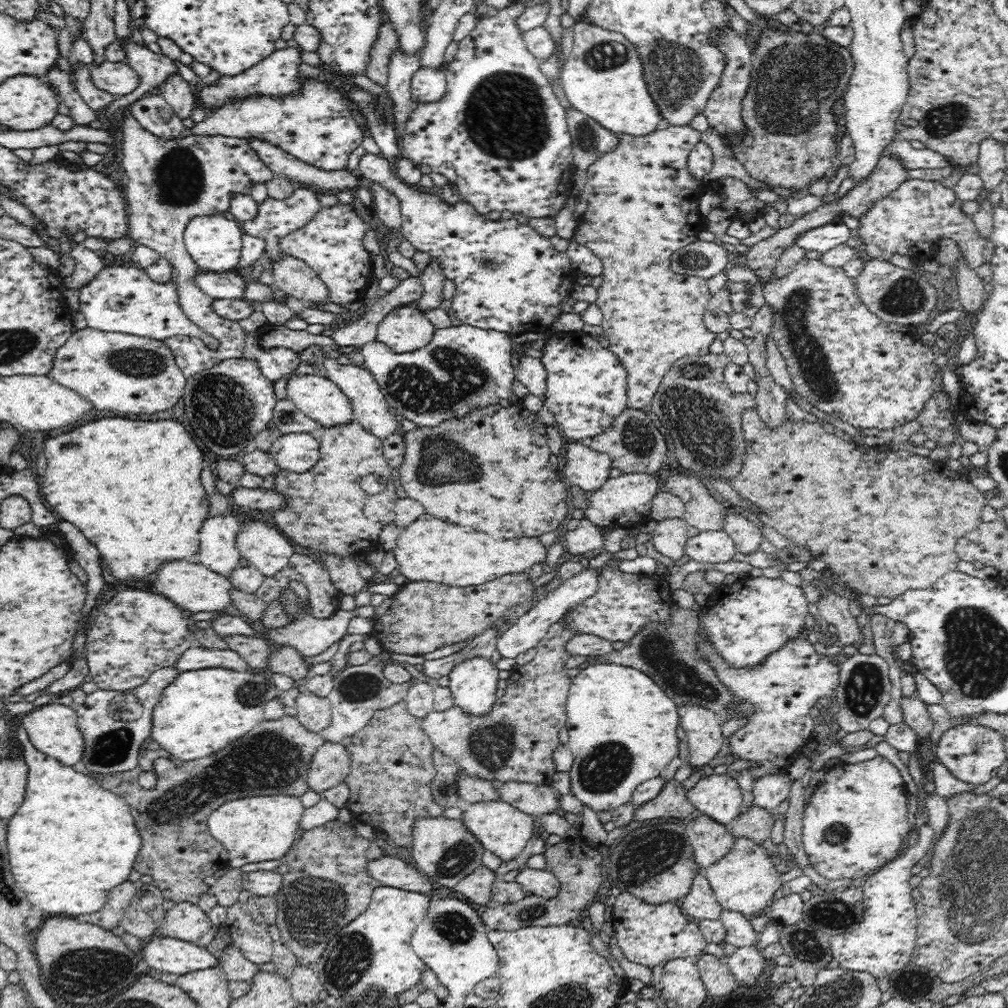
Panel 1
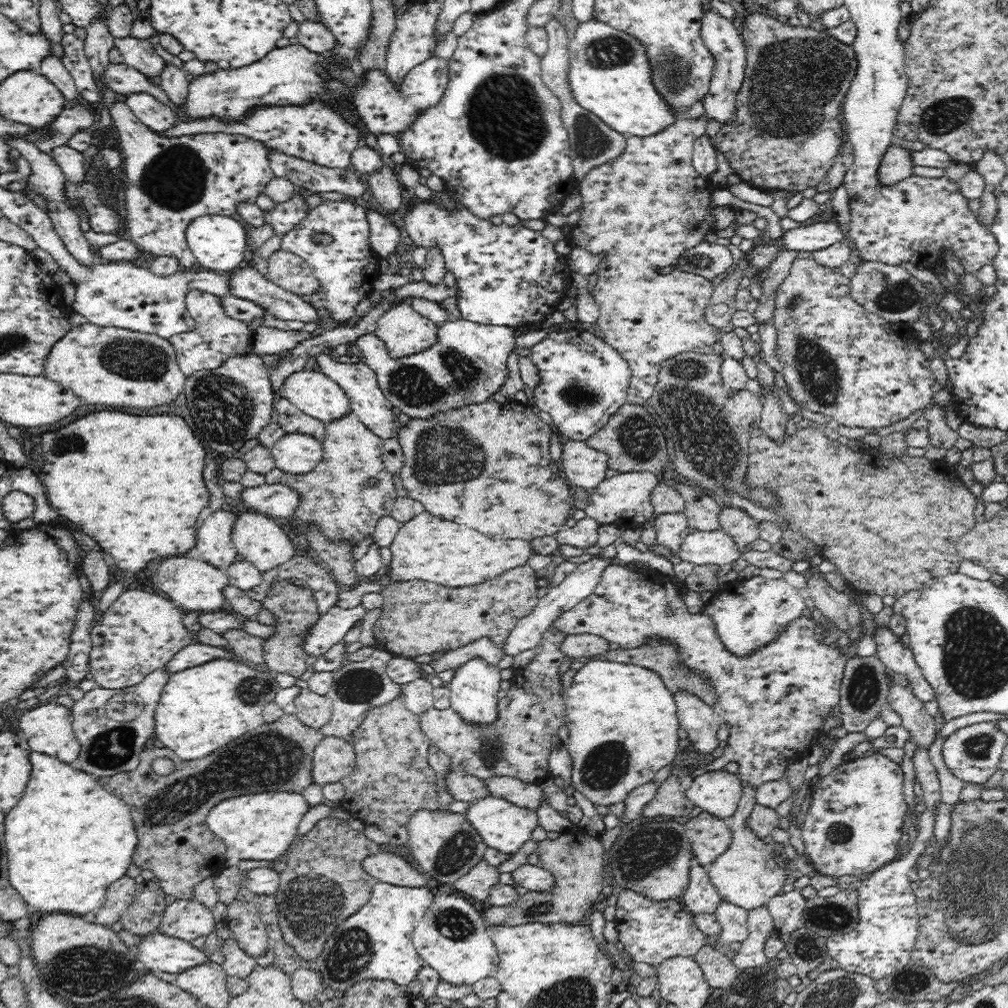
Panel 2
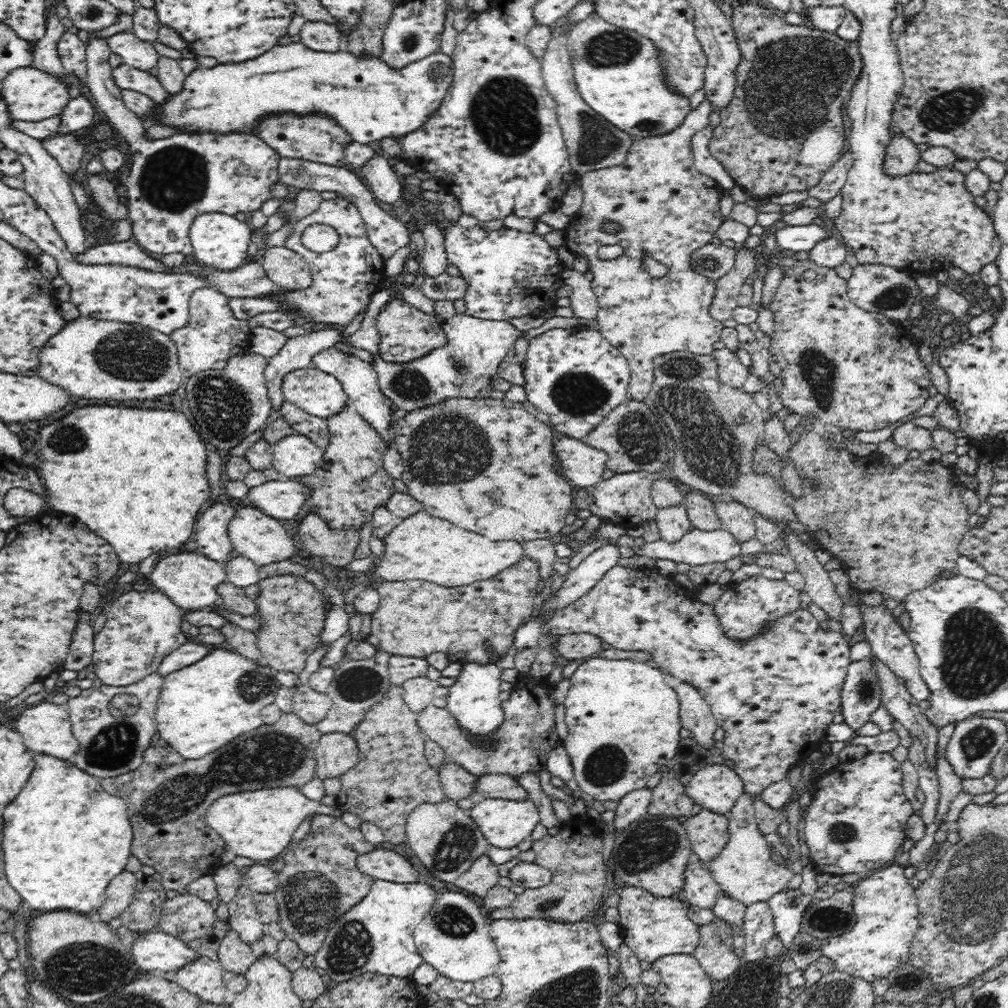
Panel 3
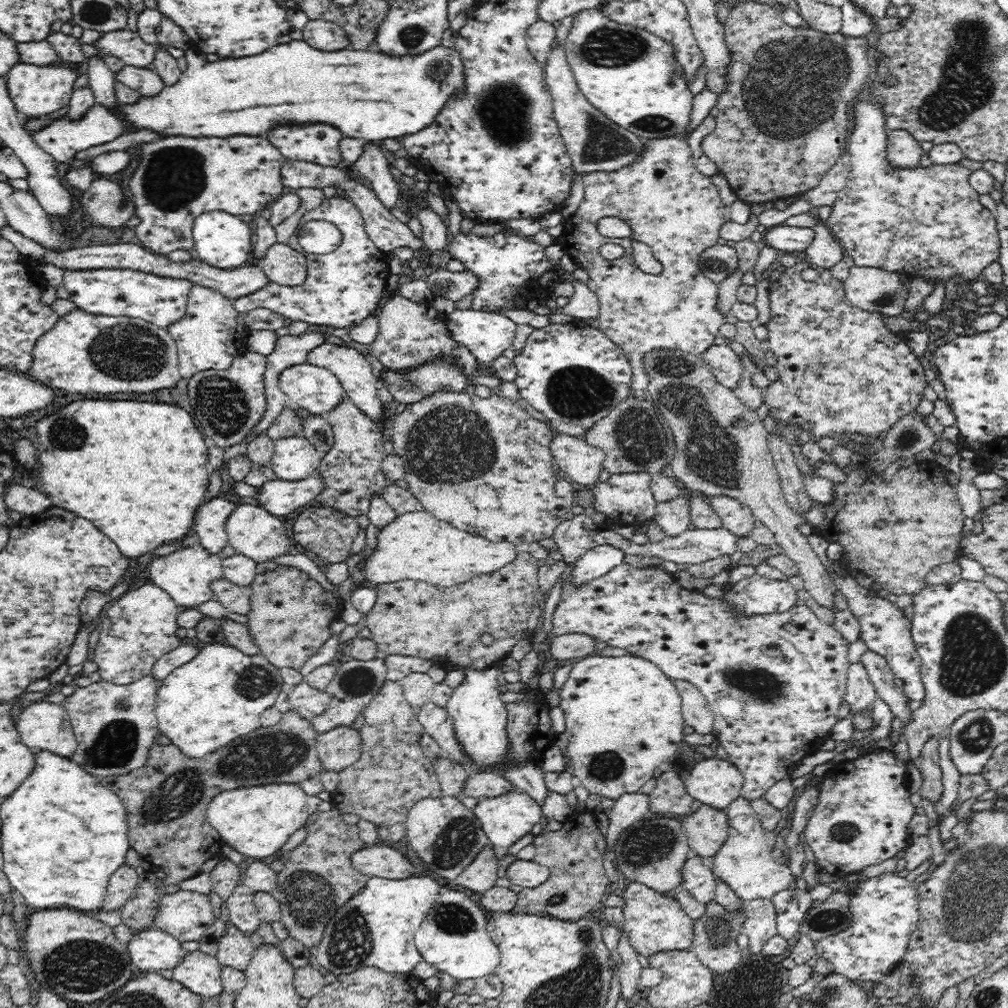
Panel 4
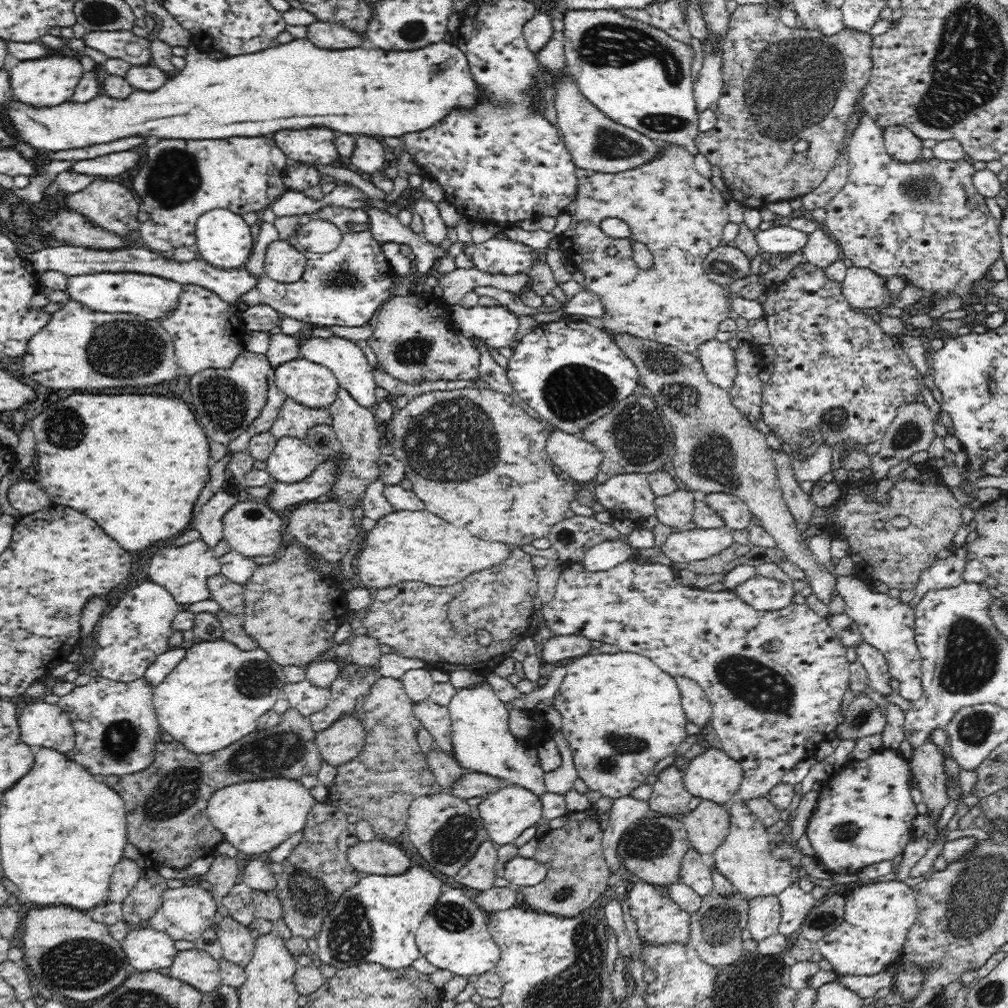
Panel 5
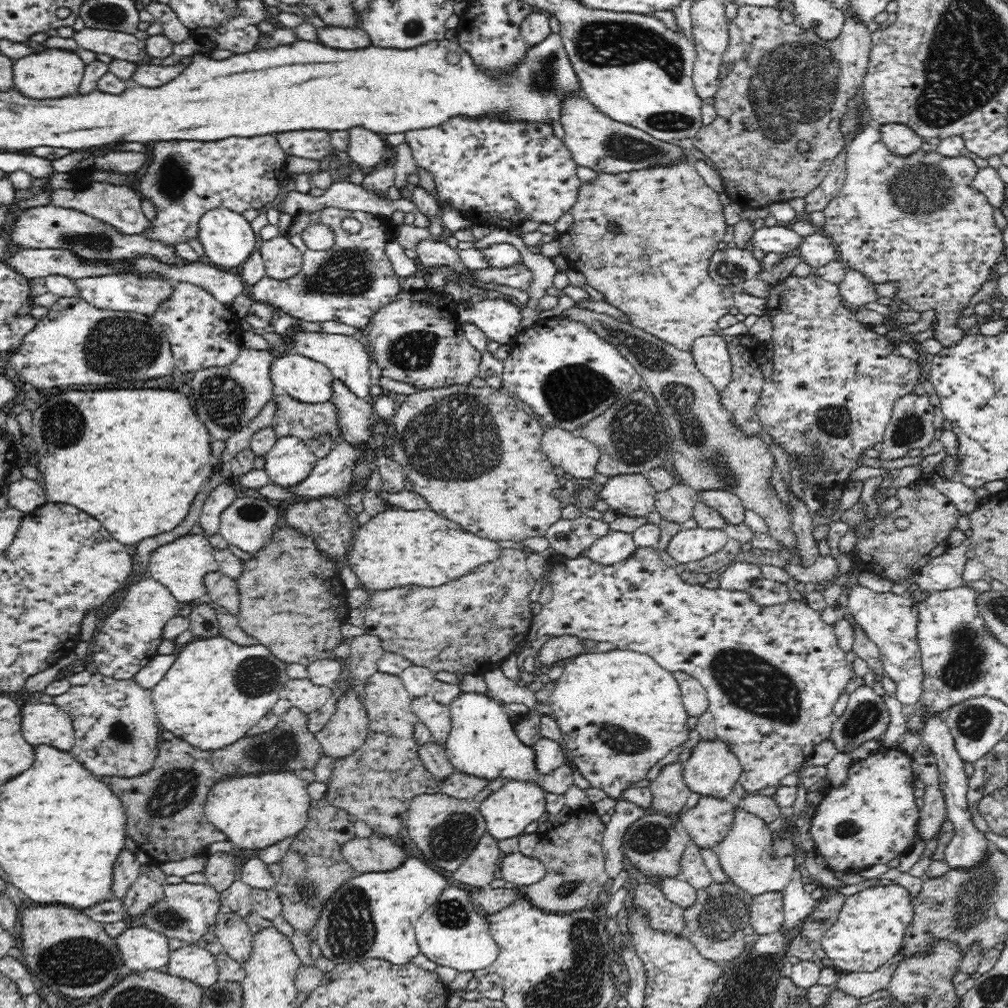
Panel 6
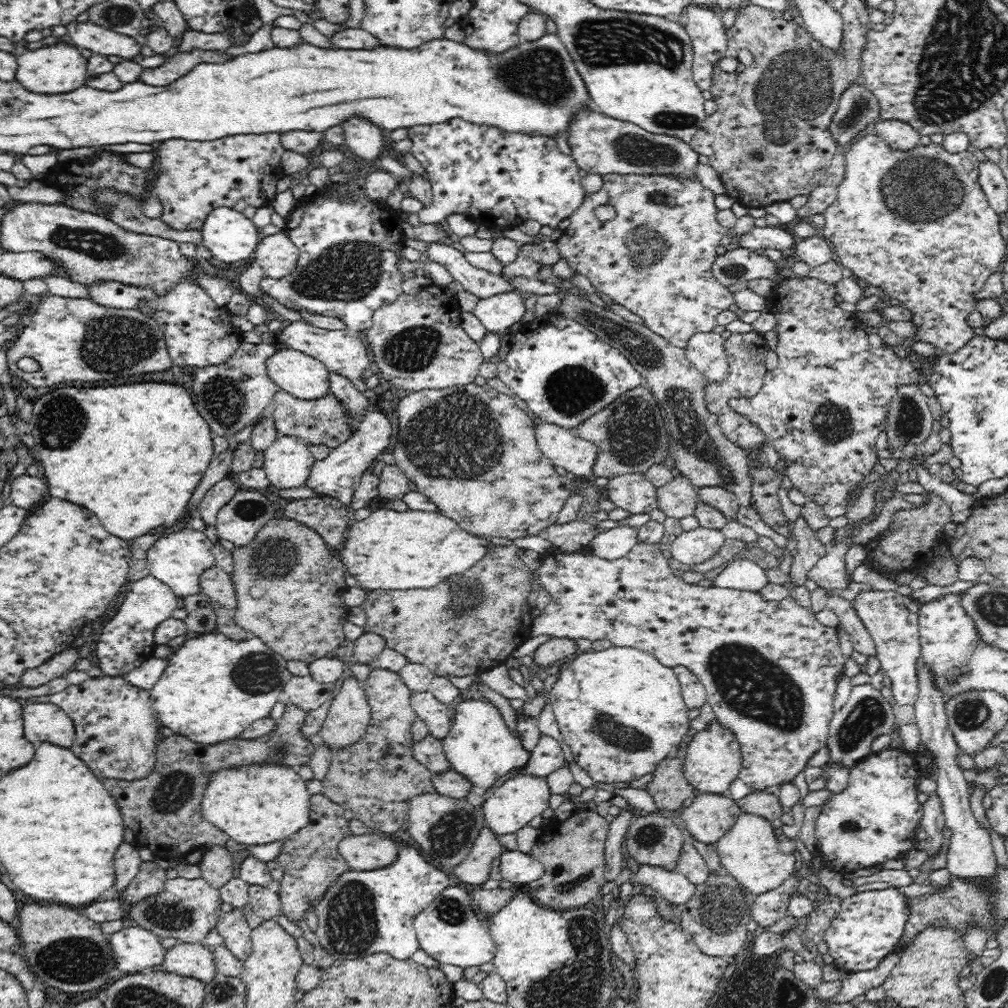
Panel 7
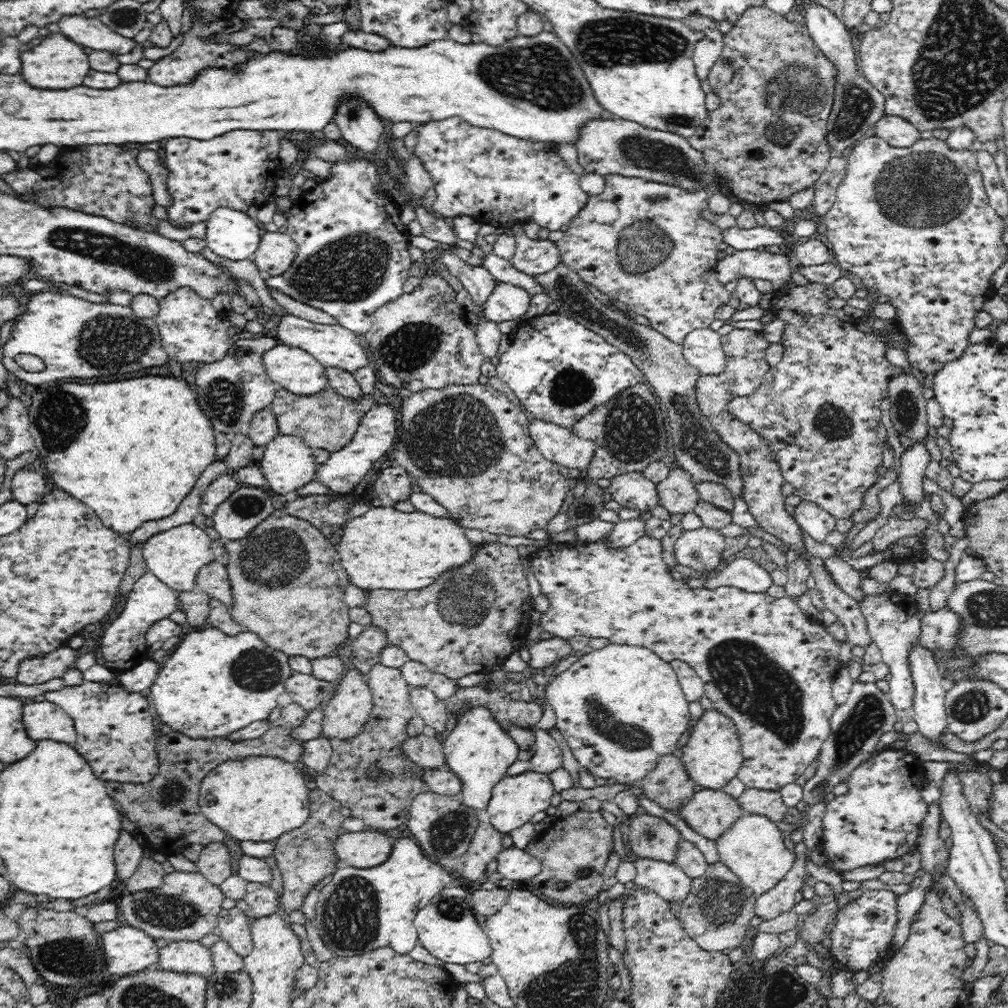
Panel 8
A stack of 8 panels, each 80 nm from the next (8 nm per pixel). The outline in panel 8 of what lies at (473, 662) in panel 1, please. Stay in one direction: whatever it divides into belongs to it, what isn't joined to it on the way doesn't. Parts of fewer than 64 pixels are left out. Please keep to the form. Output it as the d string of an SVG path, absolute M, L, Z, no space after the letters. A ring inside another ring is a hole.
M483 704L466 708L457 718L456 725L442 741L446 768L462 781L460 801L473 809L486 809L492 788L506 776L506 770L522 753L518 744Z

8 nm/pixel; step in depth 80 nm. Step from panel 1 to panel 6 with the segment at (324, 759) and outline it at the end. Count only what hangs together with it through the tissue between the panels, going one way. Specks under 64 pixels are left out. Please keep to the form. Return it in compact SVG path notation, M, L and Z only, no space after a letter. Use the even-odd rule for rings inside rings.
M356 692L339 698L336 712L326 726L315 732L324 755L336 762L356 752L367 739L368 717Z

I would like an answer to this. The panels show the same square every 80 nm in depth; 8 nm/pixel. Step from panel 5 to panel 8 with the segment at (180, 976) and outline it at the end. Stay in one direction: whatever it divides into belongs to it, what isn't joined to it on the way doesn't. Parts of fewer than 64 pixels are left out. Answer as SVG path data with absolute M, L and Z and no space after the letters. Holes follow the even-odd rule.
M171 941L160 948L159 968L190 974L200 974L208 978L214 974L214 964L210 950L199 941Z

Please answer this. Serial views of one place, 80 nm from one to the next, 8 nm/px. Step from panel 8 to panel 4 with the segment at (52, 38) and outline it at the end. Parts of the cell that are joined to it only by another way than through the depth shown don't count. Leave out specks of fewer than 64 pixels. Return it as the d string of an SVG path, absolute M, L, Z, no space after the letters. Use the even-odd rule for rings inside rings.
M16 64L6 76L6 87L8 95L16 107L20 116L27 119L37 119L48 116L57 111L65 111L72 96L74 81L80 76L80 71L74 68L58 66L35 66L34 64Z

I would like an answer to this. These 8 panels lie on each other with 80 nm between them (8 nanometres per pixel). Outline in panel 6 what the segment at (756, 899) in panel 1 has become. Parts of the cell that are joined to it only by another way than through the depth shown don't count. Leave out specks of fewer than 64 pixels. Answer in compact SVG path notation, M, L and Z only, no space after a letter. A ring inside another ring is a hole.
M737 807L730 832L712 848L730 881L752 898L768 892L782 893L789 886L792 872L798 867L792 856L784 856L782 864L778 864L778 860L772 856L772 832L768 830L768 836L764 840L756 838L762 828L766 828L766 823L760 817Z

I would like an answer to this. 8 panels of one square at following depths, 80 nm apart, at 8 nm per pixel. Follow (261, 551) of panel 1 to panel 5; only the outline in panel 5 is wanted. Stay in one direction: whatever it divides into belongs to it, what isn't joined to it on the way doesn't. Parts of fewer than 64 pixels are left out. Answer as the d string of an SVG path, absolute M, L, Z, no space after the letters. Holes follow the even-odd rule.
M246 500L237 502L223 516L223 536L232 547L232 551L242 554L244 557L281 557L285 552L286 528L278 513L272 511L262 501Z

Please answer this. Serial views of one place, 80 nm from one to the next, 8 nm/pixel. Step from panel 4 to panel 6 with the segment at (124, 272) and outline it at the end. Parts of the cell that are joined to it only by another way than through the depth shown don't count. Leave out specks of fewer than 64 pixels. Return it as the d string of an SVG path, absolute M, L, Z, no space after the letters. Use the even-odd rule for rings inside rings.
M126 272L74 279L74 285L76 296L86 300L93 307L109 311L137 312L150 317L172 296L176 283L160 276L141 276L138 273Z

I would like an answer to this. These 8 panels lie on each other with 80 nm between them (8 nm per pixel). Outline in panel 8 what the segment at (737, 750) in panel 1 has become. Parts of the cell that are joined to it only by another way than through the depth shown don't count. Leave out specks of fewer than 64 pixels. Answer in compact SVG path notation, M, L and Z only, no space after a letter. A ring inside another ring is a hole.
M646 536L636 540L632 546L624 550L611 550L603 542L576 543L568 548L558 543L550 543L546 548L538 551L538 554L530 560L530 570L540 582L541 593L546 594L549 607L541 614L538 625L542 631L550 632L552 636L569 640L573 636L588 636L588 638L606 638L614 644L646 647L655 652L664 662L671 663L678 659L692 667L696 674L704 681L706 697L711 701L712 708L728 717L735 724L743 752L743 763L737 777L746 788L770 789L779 791L785 784L794 781L804 774L808 765L819 758L823 742L830 734L830 720L837 704L832 697L832 681L842 667L839 652L839 641L826 626L806 615L795 599L788 596L770 597L766 593L753 593L740 590L731 586L721 586L714 590L706 587L693 588L685 582L679 582L672 577L671 567L662 559L661 540L647 538Z

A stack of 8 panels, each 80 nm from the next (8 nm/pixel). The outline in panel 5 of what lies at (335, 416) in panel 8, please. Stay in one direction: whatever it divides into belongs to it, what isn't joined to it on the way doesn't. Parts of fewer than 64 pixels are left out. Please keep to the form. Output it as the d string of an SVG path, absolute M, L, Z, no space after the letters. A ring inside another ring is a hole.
M288 399L278 414L270 432L278 440L288 437L305 439L310 429L315 425L331 427L331 417L328 409L308 408Z

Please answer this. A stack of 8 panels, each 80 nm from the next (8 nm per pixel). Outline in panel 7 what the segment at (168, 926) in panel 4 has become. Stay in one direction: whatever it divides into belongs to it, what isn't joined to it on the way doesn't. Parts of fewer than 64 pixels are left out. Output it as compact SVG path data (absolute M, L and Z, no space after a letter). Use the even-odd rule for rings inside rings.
M178 877L176 880L165 880L162 894L131 906L132 910L127 917L134 920L138 927L145 928L162 939L176 938L181 943L193 944L200 943L217 926L223 917L222 904L219 890L213 888L204 877L198 880Z

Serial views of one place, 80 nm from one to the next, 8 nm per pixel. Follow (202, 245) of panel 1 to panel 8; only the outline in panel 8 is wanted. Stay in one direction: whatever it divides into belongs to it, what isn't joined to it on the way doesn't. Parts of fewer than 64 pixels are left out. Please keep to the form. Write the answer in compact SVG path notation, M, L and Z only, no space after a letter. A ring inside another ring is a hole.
M216 208L205 224L206 248L228 260L252 259L263 233L257 221L232 208Z

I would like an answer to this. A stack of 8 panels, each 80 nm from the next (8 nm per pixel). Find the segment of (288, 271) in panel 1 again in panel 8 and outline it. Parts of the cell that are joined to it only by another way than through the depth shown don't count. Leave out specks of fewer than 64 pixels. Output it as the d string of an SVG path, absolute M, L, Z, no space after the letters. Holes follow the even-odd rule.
M263 231L252 260L263 276L280 276L291 267L298 249L288 234Z

